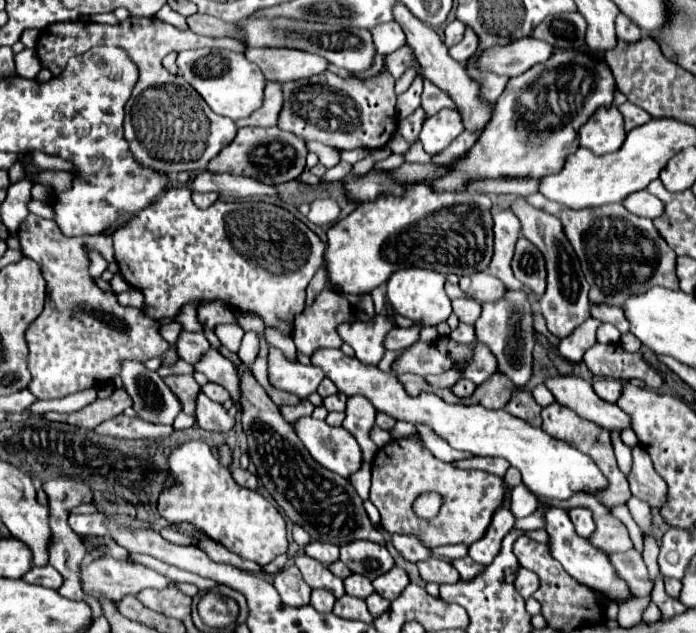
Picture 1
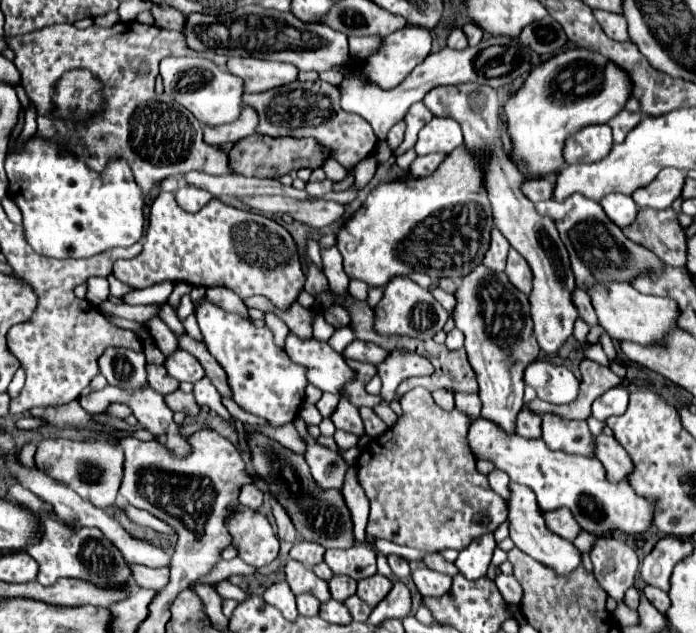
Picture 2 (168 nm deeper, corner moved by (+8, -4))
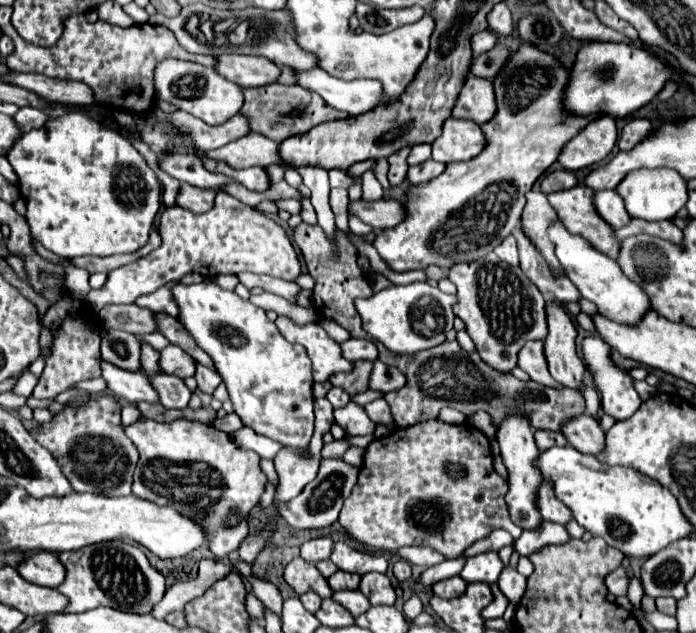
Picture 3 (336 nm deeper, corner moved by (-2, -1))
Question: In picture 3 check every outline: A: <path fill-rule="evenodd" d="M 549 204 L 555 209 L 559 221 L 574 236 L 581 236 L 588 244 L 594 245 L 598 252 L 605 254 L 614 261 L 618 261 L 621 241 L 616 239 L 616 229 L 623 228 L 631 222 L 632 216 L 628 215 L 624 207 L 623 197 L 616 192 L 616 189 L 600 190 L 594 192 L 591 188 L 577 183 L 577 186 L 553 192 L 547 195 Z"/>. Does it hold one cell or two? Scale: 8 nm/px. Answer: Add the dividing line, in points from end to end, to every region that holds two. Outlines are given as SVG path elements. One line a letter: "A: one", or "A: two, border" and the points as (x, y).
A: two, border (595, 192), (593, 194), (593, 202), (596, 211), (615, 229)

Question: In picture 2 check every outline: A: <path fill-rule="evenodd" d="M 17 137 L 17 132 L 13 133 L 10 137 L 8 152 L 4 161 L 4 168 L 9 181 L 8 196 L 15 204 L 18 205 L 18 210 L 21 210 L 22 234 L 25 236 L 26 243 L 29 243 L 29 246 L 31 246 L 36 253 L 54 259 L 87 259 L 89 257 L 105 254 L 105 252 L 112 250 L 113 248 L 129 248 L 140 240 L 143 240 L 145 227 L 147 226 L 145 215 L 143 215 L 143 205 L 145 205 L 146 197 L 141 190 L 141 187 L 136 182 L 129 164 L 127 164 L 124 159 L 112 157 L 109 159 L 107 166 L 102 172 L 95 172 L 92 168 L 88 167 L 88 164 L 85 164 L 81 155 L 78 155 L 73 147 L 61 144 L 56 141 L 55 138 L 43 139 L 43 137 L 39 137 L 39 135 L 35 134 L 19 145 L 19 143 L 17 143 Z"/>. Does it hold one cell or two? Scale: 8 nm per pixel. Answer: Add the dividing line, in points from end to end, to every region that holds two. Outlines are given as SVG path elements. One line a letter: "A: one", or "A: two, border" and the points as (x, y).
A: one

